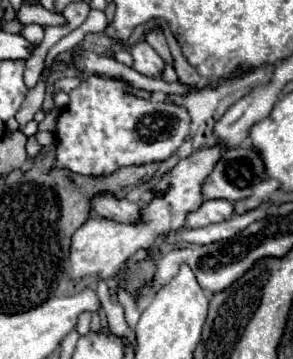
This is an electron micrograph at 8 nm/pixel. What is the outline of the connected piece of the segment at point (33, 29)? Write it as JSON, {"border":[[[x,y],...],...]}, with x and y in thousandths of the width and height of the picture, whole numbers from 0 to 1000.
{"border":[[[126,67],[85,70],[68,92],[82,109],[119,125],[140,120],[150,106],[150,78]]]}

